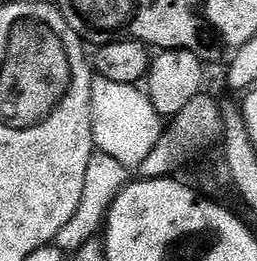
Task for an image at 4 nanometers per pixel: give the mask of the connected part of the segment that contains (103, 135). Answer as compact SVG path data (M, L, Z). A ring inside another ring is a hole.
M101 77L95 78L92 85L92 133L94 145L108 157L116 157L120 165L128 169L138 169L148 153L155 148L164 130L163 116L152 105L149 94L141 86L120 81L108 81Z

